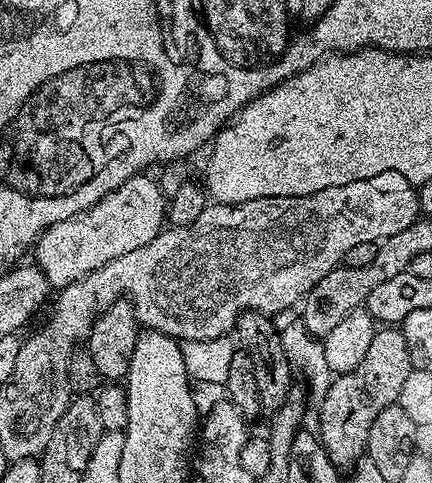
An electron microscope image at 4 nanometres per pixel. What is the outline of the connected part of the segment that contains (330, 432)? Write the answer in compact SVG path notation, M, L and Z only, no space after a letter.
M396 326L381 327L366 350L366 358L354 370L339 373L329 386L329 392L319 401L320 428L318 435L328 457L338 466L355 465L367 453L370 426L382 410L399 401L402 385L410 378L410 346L406 346L403 331Z

